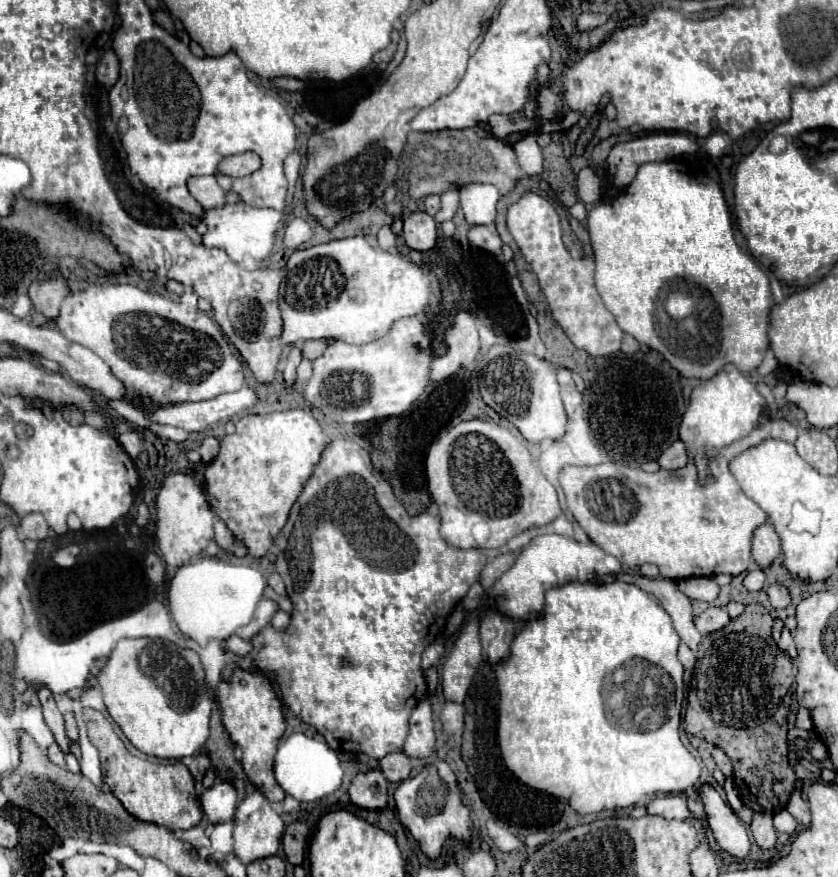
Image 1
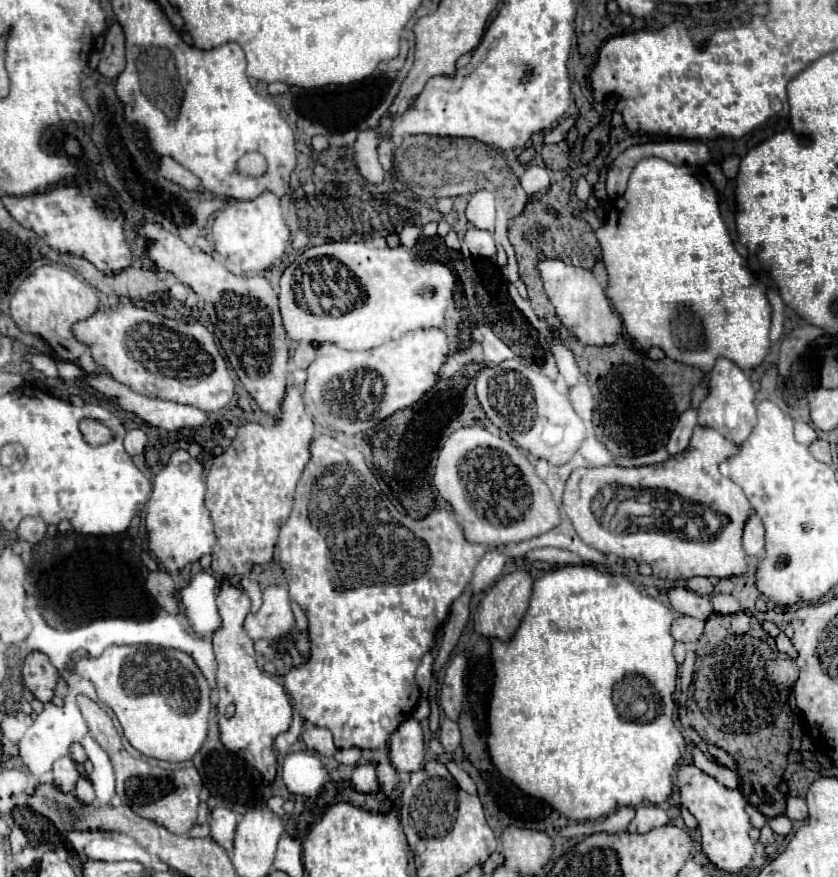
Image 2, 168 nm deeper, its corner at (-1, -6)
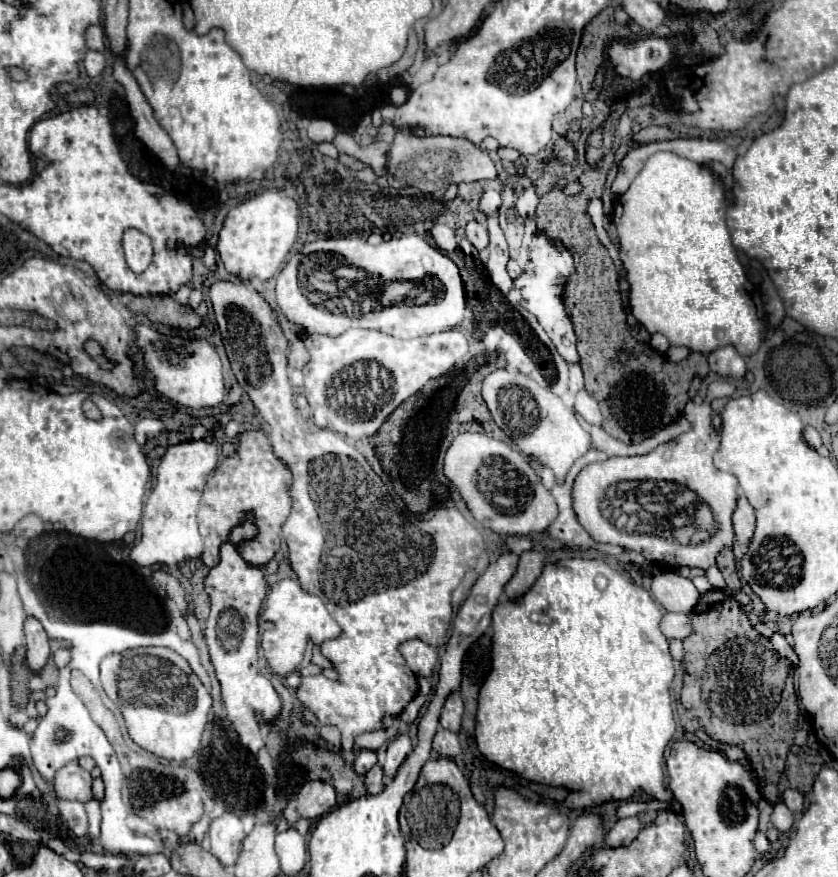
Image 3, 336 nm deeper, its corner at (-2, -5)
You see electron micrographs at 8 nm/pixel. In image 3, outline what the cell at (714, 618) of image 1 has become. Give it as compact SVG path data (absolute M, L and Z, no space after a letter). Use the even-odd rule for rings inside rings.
M666 613L662 619L662 633L668 639L686 639L692 633L692 621L686 613Z

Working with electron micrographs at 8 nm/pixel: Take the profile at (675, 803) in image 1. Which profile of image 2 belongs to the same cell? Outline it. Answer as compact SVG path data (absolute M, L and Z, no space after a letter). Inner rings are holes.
M639 806L635 818L629 822L627 832L649 832L669 822L669 814L663 806Z

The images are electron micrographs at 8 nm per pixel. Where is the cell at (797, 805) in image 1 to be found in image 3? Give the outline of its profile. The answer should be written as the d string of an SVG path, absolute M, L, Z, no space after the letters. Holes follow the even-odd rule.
M794 789L784 791L782 801L786 803L786 807L788 807L792 813L802 813L802 809L804 809L804 797L802 797L798 791L794 791Z

